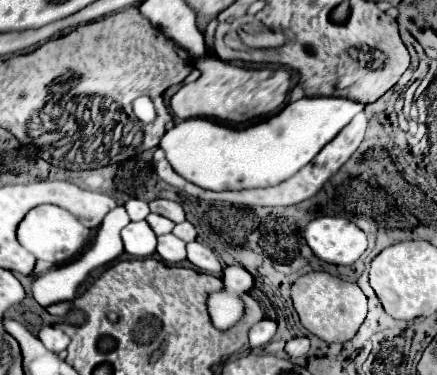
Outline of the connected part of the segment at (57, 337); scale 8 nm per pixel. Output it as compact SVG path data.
M52 325L42 327L42 329L38 331L38 337L40 337L40 341L44 343L44 347L50 349L50 351L54 351L54 353L64 351L64 349L68 347L68 343L70 343L70 337L68 337L62 329L52 327Z

